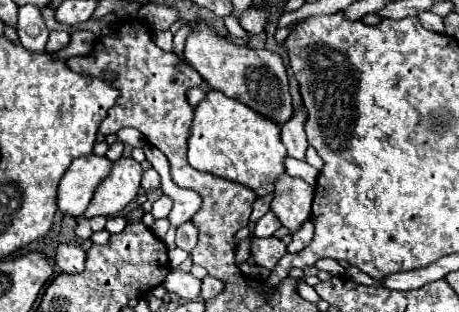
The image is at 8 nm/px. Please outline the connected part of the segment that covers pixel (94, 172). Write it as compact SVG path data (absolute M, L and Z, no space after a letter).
M87 155L87 157L77 157L61 177L59 189L57 189L57 207L63 215L71 217L81 217L89 201L93 197L93 191L101 183L103 177L109 175L111 171L111 161L107 157L97 157L97 155Z

